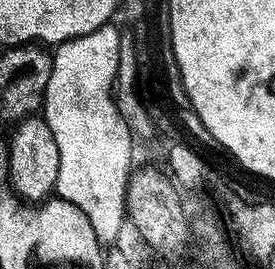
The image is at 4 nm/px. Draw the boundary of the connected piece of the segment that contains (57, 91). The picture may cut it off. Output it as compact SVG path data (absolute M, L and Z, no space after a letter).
M108 22L103 24L97 30L93 30L89 34L81 34L77 38L73 38L72 40L66 40L64 44L58 45L54 49L53 55L51 57L51 73L49 74L49 86L45 86L45 94L43 95L43 107L41 109L41 115L43 117L43 121L49 126L49 130L53 130L53 138L57 142L57 154L61 154L61 166L59 167L59 173L57 174L57 182L55 183L55 192L57 193L58 199L64 200L65 202L69 202L73 206L77 206L77 210L81 210L81 214L85 214L85 218L89 218L89 222L93 226L93 234L97 236L100 244L104 246L111 246L116 243L118 236L123 232L123 224L125 228L125 221L127 220L127 181L131 179L131 174L133 171L133 165L131 165L131 143L133 143L133 137L131 131L129 130L129 126L125 126L125 118L121 118L121 114L117 110L117 106L115 105L115 75L118 70L118 40L120 29L118 27L114 28L114 23Z

